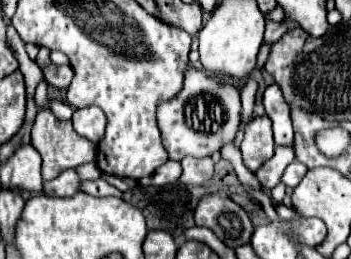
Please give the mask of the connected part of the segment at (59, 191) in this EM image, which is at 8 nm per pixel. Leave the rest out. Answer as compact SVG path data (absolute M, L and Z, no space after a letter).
M69 168L61 176L57 176L51 182L45 182L45 194L47 196L75 196L81 192L81 178L77 170Z

